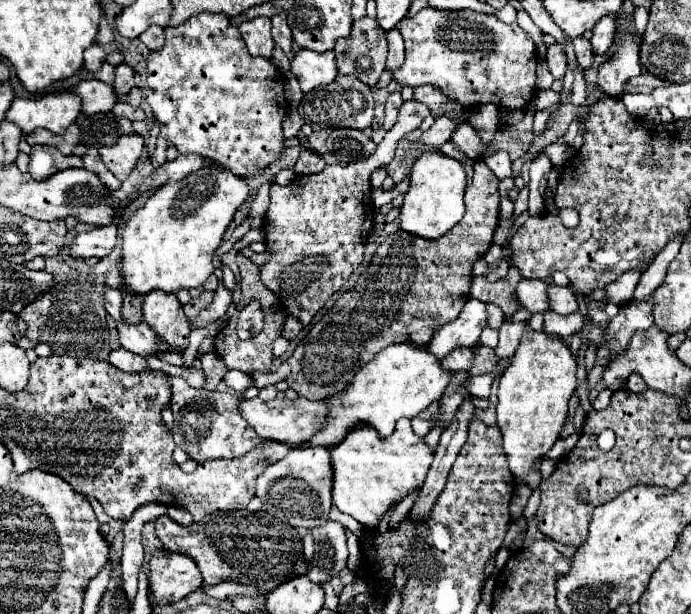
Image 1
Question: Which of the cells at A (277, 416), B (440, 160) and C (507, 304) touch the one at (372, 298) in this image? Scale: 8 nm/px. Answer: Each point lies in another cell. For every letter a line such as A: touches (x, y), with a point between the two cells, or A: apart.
A: touches (310, 400)
B: touches (450, 229)
C: touches (470, 286)

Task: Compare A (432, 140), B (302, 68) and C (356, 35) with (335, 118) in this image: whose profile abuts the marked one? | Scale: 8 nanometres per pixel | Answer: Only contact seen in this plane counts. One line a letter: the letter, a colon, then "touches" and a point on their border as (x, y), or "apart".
A: apart
B: touches (321, 86)
C: touches (356, 78)

